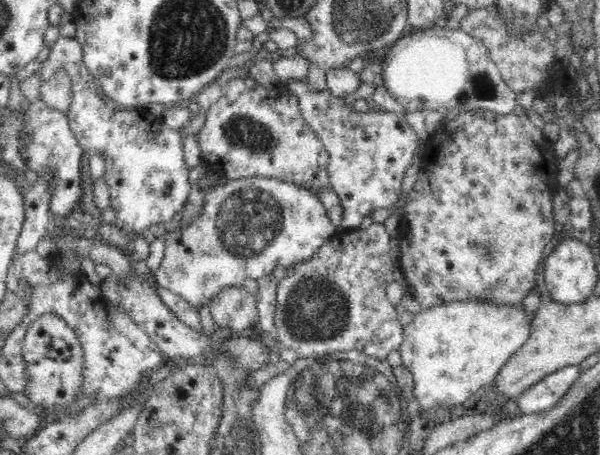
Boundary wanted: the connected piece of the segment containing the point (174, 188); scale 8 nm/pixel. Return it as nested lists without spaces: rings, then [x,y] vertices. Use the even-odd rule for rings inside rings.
[[[62,37],[54,43],[51,53],[43,61],[42,67],[37,72],[41,81],[48,81],[54,77],[60,69],[68,74],[72,84],[72,103],[65,113],[72,133],[75,135],[83,156],[102,153],[105,161],[105,172],[102,179],[106,182],[110,192],[110,206],[116,215],[116,227],[124,233],[138,233],[140,235],[154,226],[156,223],[166,223],[182,211],[182,205],[186,204],[190,190],[193,189],[189,181],[189,169],[185,162],[182,137],[178,130],[170,129],[164,123],[162,115],[154,116],[144,107],[138,108],[110,108],[104,100],[98,96],[99,87],[94,76],[88,71],[83,60],[82,46],[75,39]]]

